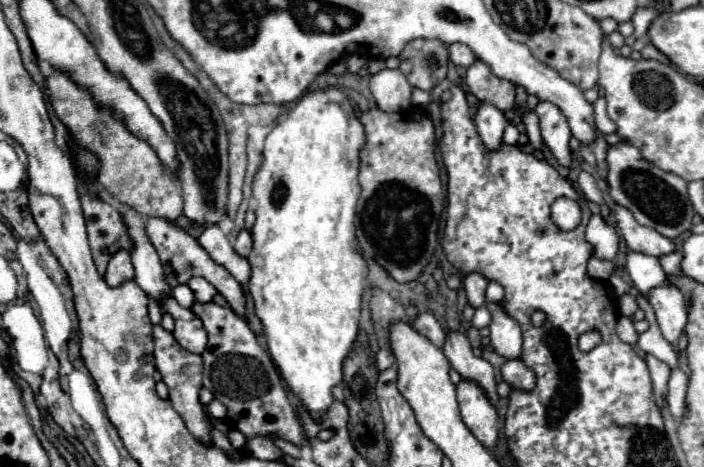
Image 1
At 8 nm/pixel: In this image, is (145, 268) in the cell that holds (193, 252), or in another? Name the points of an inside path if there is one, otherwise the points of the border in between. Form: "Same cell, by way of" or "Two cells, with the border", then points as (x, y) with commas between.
Two cells, with the border (144, 218), (146, 234), (160, 257), (165, 281), (168, 281), (168, 284), (173, 289)

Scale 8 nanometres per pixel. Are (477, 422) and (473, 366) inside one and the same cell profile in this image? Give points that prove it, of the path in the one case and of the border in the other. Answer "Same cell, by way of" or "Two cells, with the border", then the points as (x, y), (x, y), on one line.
Two cells, with the border (462, 378), (477, 382), (477, 385), (485, 390), (489, 401), (492, 401), (493, 405), (496, 406)

